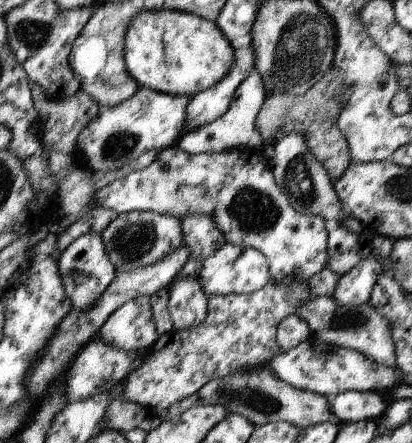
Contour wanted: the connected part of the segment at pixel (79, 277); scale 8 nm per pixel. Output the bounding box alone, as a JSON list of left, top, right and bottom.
[59,233,115,311]

